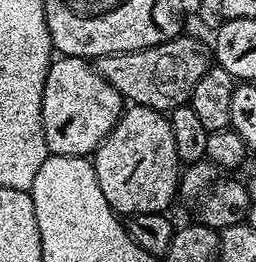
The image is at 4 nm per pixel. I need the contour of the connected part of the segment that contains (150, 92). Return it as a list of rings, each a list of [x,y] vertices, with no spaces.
[[[186,33],[149,49],[102,55],[93,63],[95,70],[101,73],[101,77],[105,77],[105,81],[113,85],[113,89],[117,89],[117,93],[123,95],[128,104],[151,107],[164,113],[184,106],[190,100],[193,89],[197,89],[197,81],[205,77],[212,65],[213,55],[208,44],[193,39]]]

